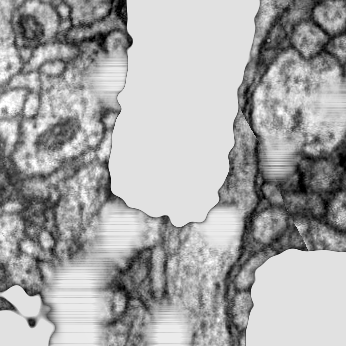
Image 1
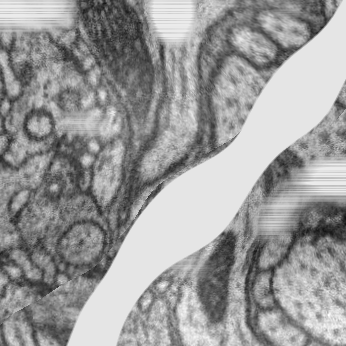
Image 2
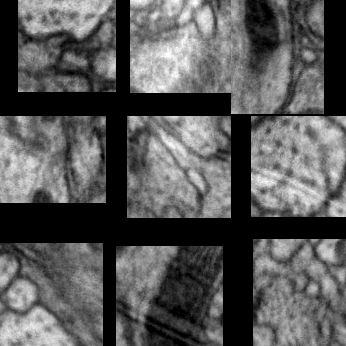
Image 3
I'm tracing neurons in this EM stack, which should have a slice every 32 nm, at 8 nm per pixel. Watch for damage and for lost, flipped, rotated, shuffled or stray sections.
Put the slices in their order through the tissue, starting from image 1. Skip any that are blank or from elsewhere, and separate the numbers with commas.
1, 3, 2

